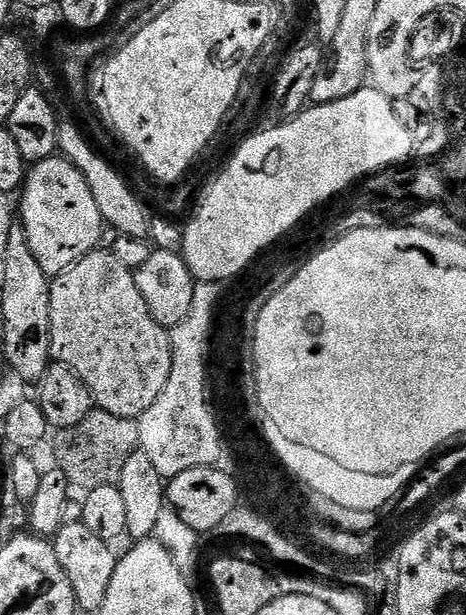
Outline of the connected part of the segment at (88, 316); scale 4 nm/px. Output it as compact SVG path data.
M96 250L89 253L88 256L81 258L73 266L65 269L60 276L56 276L51 280L51 359L54 363L63 364L69 370L73 370L73 374L77 374L77 378L81 378L81 382L85 382L85 386L91 391L91 399L96 409L108 412L111 415L120 416L121 418L135 420L153 406L169 379L169 332L168 329L162 328L156 322L153 314L149 314L149 306L145 306L145 298L141 298L141 290L137 290L134 271L130 267L127 269L126 262L118 260L113 253L103 251Z

